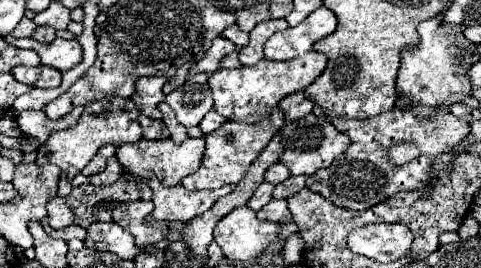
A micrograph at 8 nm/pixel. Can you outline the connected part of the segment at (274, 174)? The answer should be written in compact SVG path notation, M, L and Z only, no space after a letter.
M277 162L277 164L273 164L273 166L269 166L267 168L267 172L265 172L265 182L269 182L269 184L281 184L281 182L285 182L289 178L289 170L281 164L281 162Z

